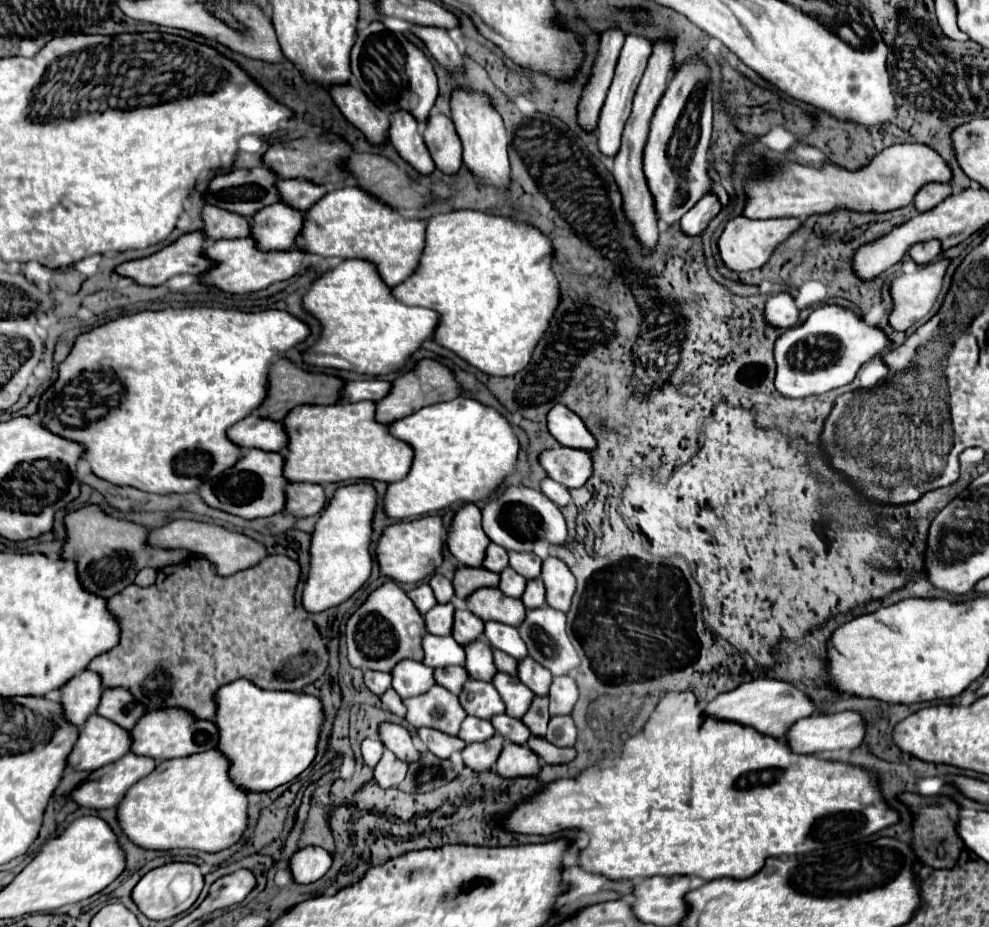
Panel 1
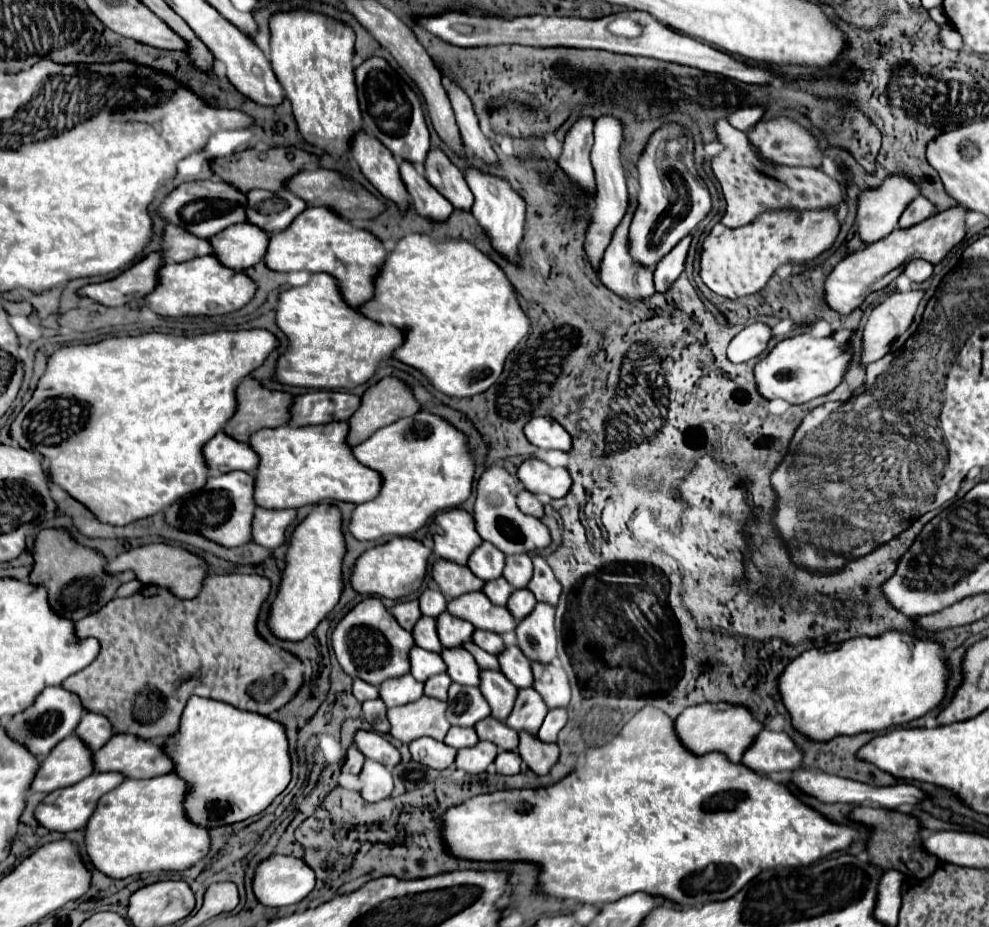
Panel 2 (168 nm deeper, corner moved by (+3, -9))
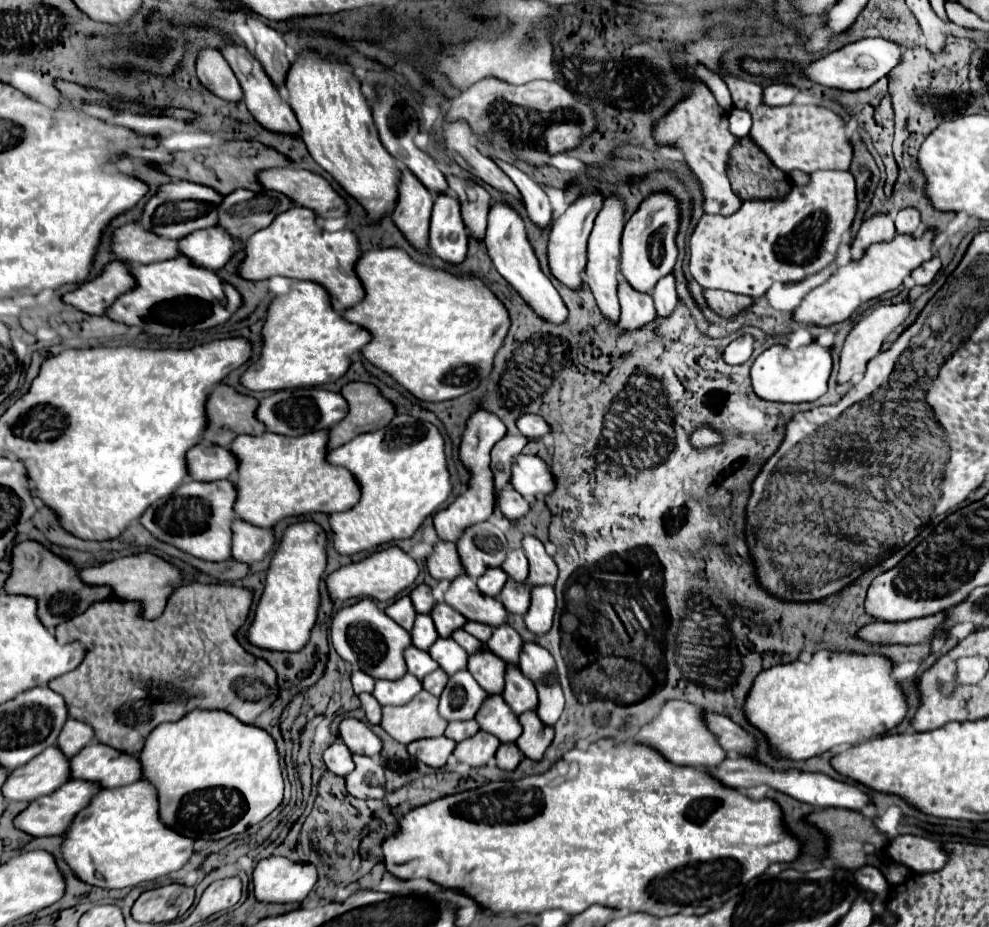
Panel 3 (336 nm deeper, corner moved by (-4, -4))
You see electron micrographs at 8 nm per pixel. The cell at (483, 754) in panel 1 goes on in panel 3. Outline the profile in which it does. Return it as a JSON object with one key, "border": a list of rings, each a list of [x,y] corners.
{"border":[[[480,730],[470,740],[460,742],[454,750],[454,756],[458,758],[458,762],[466,762],[474,768],[480,768],[480,766],[486,766],[486,762],[496,754],[498,746],[500,746],[500,740],[496,736]]]}

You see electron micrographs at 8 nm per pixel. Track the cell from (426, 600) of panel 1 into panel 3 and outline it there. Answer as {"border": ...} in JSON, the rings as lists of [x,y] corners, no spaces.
{"border":[[[410,596],[398,598],[394,604],[390,604],[390,606],[386,608],[386,614],[388,614],[394,622],[398,622],[402,628],[406,628],[408,632],[412,630],[416,612],[414,612],[414,604],[412,604]]]}

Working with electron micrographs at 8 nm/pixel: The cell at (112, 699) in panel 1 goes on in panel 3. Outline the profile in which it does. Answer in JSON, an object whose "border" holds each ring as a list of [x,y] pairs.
{"border":[[[70,718],[66,722],[66,728],[62,728],[62,734],[58,738],[58,746],[70,758],[76,752],[80,752],[82,748],[86,748],[88,744],[92,744],[92,742],[96,742],[94,728],[90,724],[84,724],[80,720],[74,720],[74,718]]]}

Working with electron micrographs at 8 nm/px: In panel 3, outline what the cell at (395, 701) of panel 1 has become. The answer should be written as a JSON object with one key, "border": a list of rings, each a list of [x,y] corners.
{"border":[[[360,694],[358,696],[362,702],[362,708],[366,712],[366,718],[370,724],[380,724],[382,722],[382,706],[378,704],[378,700],[372,694]]]}

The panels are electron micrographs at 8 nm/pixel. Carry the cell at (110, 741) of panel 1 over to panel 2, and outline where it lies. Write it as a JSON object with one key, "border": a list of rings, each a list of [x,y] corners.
{"border":[[[71,735],[59,741],[59,745],[55,745],[55,749],[51,749],[45,759],[41,759],[35,781],[31,781],[31,791],[51,793],[55,789],[79,783],[93,773],[91,757],[91,751],[83,741],[79,741],[79,737]]]}

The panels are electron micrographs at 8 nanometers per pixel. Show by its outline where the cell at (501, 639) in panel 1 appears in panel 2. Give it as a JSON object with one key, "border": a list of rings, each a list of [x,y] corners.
{"border":[[[475,629],[475,633],[471,635],[471,641],[475,645],[479,645],[481,649],[485,649],[487,653],[501,653],[503,651],[503,639],[497,635],[497,633],[491,633],[491,631],[483,631],[483,629]]]}

